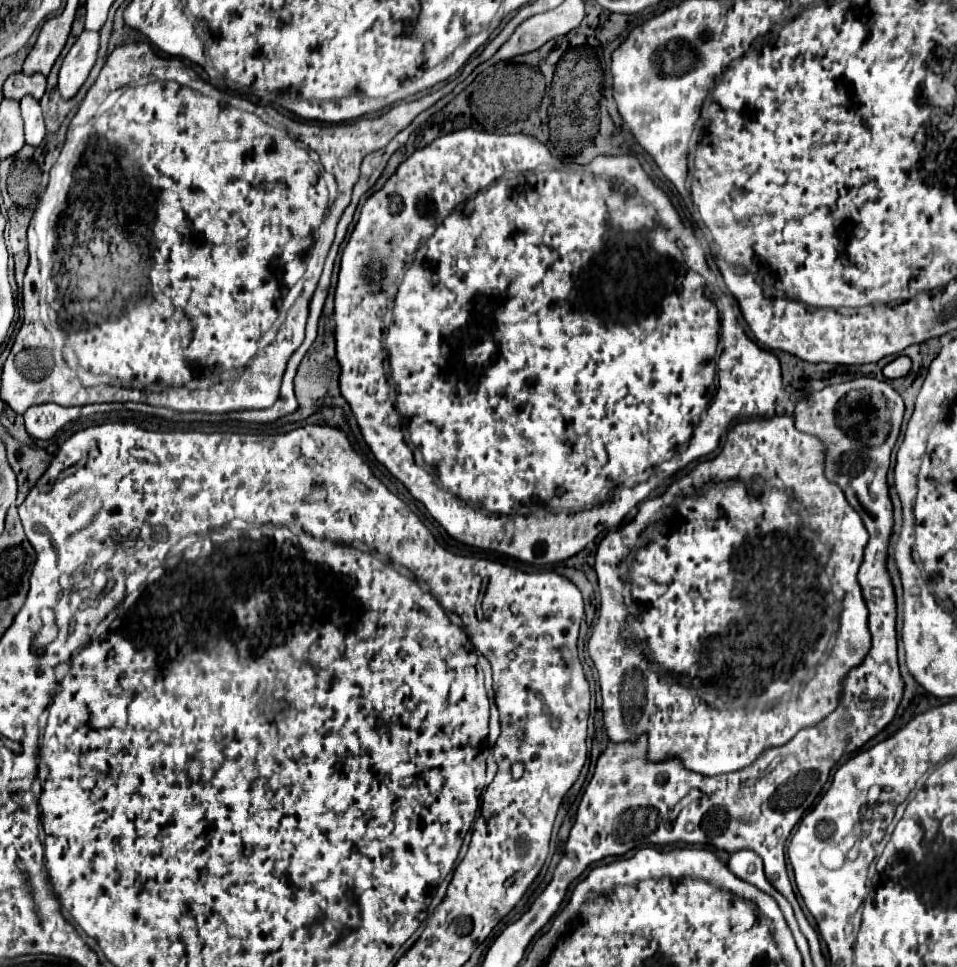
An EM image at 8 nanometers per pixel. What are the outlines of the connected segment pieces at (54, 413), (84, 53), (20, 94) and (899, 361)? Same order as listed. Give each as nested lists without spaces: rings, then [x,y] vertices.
[[[38,404],[24,412],[26,430],[30,436],[48,440],[70,420],[80,416],[80,408],[64,408],[58,404]]]
[[[84,30],[60,68],[58,92],[64,100],[70,100],[82,88],[96,62],[96,54],[98,54],[98,34]]]
[[[20,72],[20,74],[12,74],[4,82],[4,98],[10,98],[14,102],[20,102],[24,96],[32,96],[40,100],[44,96],[44,90],[46,90],[46,78],[42,74],[26,76],[24,72]]]
[[[898,356],[894,362],[886,364],[882,372],[884,372],[886,378],[894,380],[894,378],[902,378],[902,376],[906,376],[906,374],[910,372],[910,368],[912,368],[912,360],[910,360],[908,356]]]

